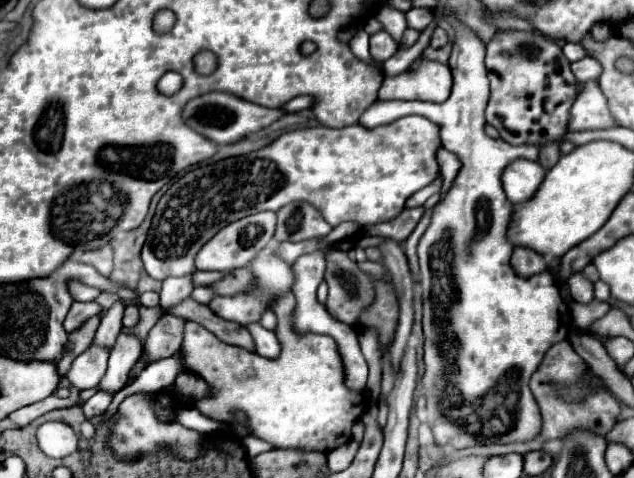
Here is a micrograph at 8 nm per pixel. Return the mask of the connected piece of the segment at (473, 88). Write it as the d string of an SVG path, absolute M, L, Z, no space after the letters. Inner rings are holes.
M455 17L451 23L457 31L449 67L453 71L453 91L443 103L429 101L375 101L359 119L367 129L391 123L403 115L423 115L433 123L441 125L443 147L461 159L461 171L447 193L447 197L435 207L431 225L423 233L417 255L421 265L421 287L423 287L423 331L425 331L425 397L427 409L437 411L431 415L429 427L437 431L437 441L447 443L455 449L475 447L479 443L511 443L535 439L541 431L541 415L535 397L529 391L529 379L543 361L547 349L557 341L565 341L569 335L569 309L559 295L559 287L551 273L521 277L513 271L509 259L513 243L507 239L507 229L515 205L507 201L501 175L515 159L537 161L537 145L509 145L491 139L485 133L485 107L489 99L489 79L485 69L485 43L475 31L461 25ZM497 395L503 397L505 409L499 413ZM429 401L439 401L437 407L429 407Z

